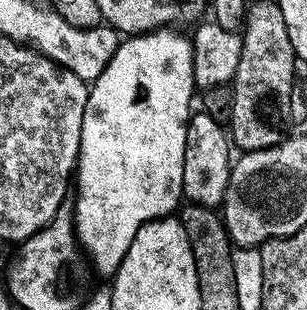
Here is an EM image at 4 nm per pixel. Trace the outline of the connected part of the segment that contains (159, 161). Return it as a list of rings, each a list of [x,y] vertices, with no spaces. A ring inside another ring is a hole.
[[[163,27],[151,33],[127,36],[112,55],[108,67],[104,67],[89,86],[76,166],[78,198],[72,201],[74,231],[93,272],[95,269],[103,273],[106,279],[118,272],[128,247],[132,247],[132,239],[136,239],[136,231],[140,231],[144,223],[171,216],[183,200],[186,125],[192,116],[190,100],[194,93],[196,97],[192,75],[194,46],[187,34],[185,37],[174,31]]]

